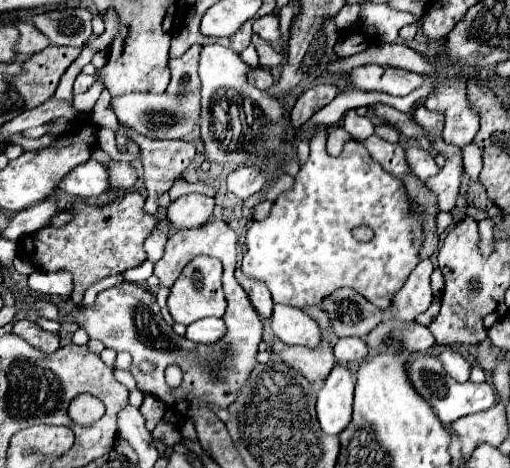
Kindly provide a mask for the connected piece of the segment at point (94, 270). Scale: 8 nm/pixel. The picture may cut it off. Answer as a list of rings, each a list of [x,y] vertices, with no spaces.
[[[136,191],[126,193],[122,199],[106,207],[76,203],[70,207],[74,213],[74,221],[70,221],[62,229],[44,227],[32,233],[28,239],[18,243],[18,251],[22,251],[26,259],[38,265],[38,269],[42,271],[70,271],[74,282],[71,299],[79,305],[88,285],[108,275],[118,275],[126,269],[138,267],[148,259],[144,251],[144,241],[154,227],[154,217],[146,215],[142,207],[144,197]]]

